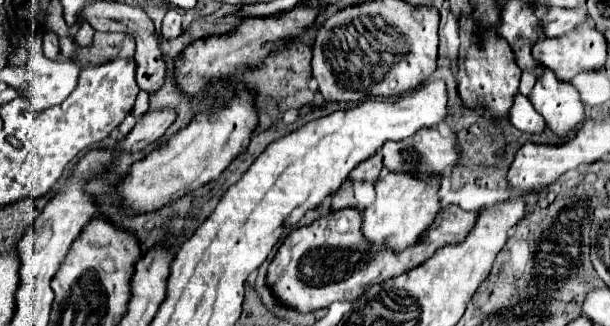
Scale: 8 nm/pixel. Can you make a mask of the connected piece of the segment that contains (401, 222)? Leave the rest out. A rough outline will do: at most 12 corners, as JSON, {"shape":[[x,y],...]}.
{"shape":[[388,174],[362,210],[370,244],[406,250],[440,210],[438,176]]}

